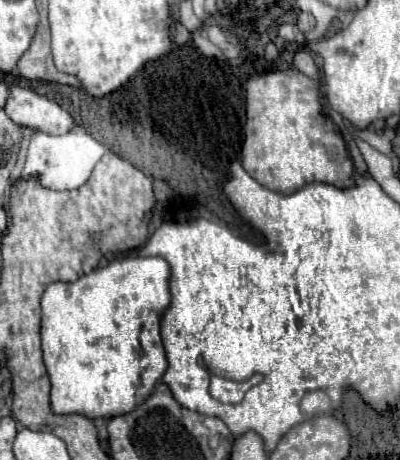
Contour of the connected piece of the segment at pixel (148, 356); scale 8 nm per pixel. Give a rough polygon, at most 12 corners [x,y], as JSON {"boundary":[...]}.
{"boundary":[[123,256],[41,298],[55,414],[135,410],[167,370],[171,266]]}

